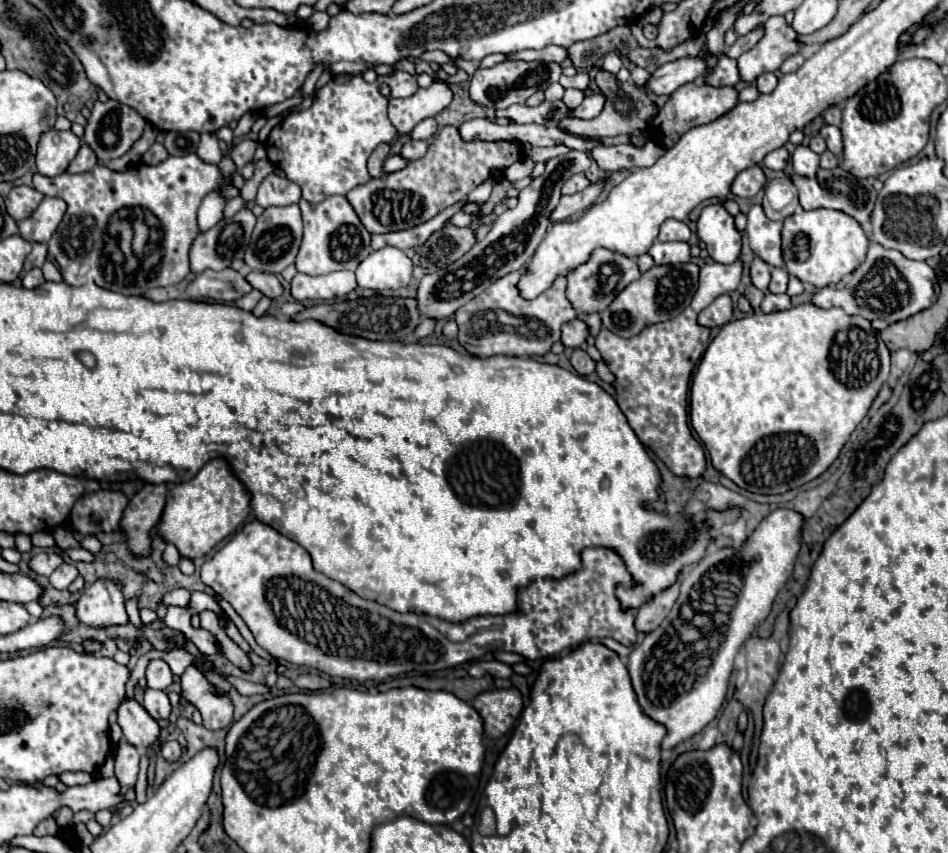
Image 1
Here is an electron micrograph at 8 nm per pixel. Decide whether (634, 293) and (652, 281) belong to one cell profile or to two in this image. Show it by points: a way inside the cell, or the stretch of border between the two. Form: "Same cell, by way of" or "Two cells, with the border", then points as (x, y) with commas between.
Same cell, by way of (642, 287)

